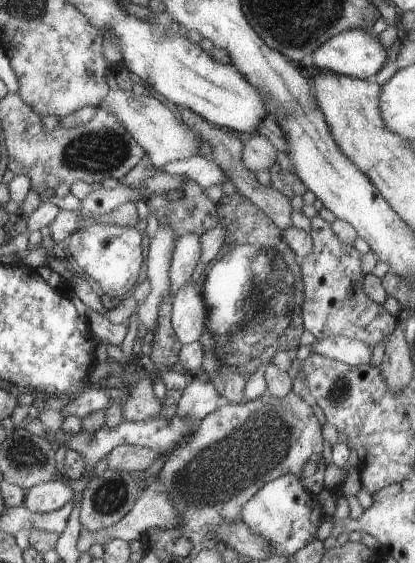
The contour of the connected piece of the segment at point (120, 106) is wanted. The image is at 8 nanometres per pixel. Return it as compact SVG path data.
M111 90L99 106L107 108L118 117L118 120L132 134L132 137L136 138L136 141L144 149L144 153L147 153L157 169L161 169L166 163L201 155L202 139L193 129L177 120L171 110L159 99L153 98L153 95L140 96L131 90Z

